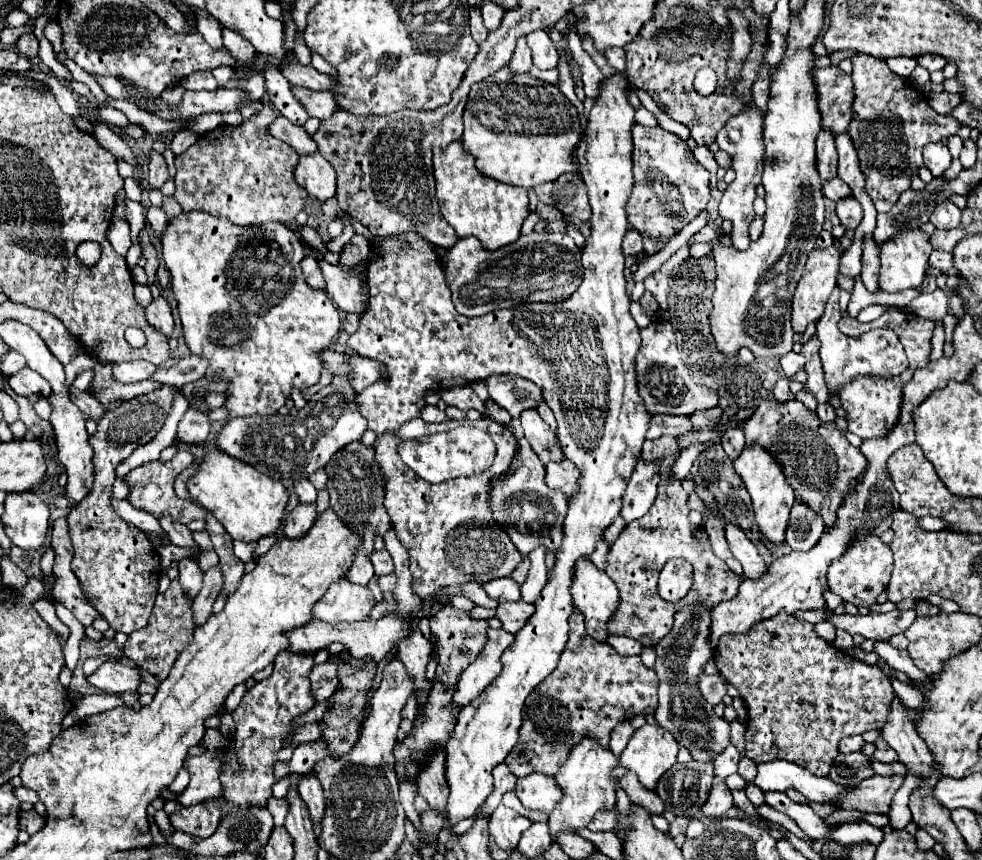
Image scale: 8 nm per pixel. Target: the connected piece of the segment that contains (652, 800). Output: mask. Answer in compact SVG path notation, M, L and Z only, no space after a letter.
M629 771L621 781L619 787L629 795L629 799L637 805L643 805L647 811L651 811L653 815L661 815L663 813L663 801L655 795L655 791L643 787L637 777Z

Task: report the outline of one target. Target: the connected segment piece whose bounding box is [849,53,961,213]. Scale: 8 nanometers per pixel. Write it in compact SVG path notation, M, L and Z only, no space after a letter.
M857 53L851 57L851 61L855 101L849 135L855 143L855 149L859 151L861 171L867 177L867 193L873 199L877 211L887 213L899 195L911 187L911 179L923 165L921 149L931 141L955 135L961 123L951 115L939 115L931 111L925 93L919 93L905 79L893 75L883 59Z

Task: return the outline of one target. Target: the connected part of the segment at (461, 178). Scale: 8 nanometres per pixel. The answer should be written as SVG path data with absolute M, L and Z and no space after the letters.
M455 141L445 149L433 151L433 175L437 187L437 201L447 223L457 231L459 237L477 237L481 245L489 251L495 251L503 245L509 245L519 239L521 225L529 215L529 199L527 189L499 183L491 177L483 177L467 151L463 151L463 143Z

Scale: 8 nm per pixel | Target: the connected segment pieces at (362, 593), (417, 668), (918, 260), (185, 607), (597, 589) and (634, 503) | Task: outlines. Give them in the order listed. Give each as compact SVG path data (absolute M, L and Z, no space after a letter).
M339 579L313 605L313 613L315 619L327 623L361 621L361 619L369 619L369 613L375 607L375 603L377 601L369 591L369 587L353 585L345 579Z
M415 629L411 633L411 637L407 637L399 643L399 661L413 675L415 691L421 693L421 697L419 697L421 705L419 707L425 705L425 697L431 691L431 681L425 681L425 667L427 667L429 655L431 655L431 645L419 629Z
M921 229L915 231L901 231L899 235L893 235L887 243L881 245L881 273L879 273L879 287L887 293L897 293L903 289L919 289L927 265L929 265L929 255L933 247L929 243L929 235L923 233Z
M173 579L169 589L165 593L157 595L153 615L151 615L149 623L141 631L133 631L129 635L129 639L127 639L125 647L123 647L125 657L131 659L139 669L149 671L157 681L163 681L169 675L177 655L193 639L195 623L191 623L191 603L193 603L193 599L187 597L183 593L183 587L179 587L179 581Z
M579 559L571 585L575 607L585 617L587 633L595 641L607 641L607 623L617 613L619 591L615 583L589 559Z
M637 463L635 473L631 475L631 481L627 485L627 491L623 495L623 509L621 517L625 523L631 523L635 519L641 519L649 507L655 501L657 495L657 485L659 485L659 471L657 465L653 463Z

